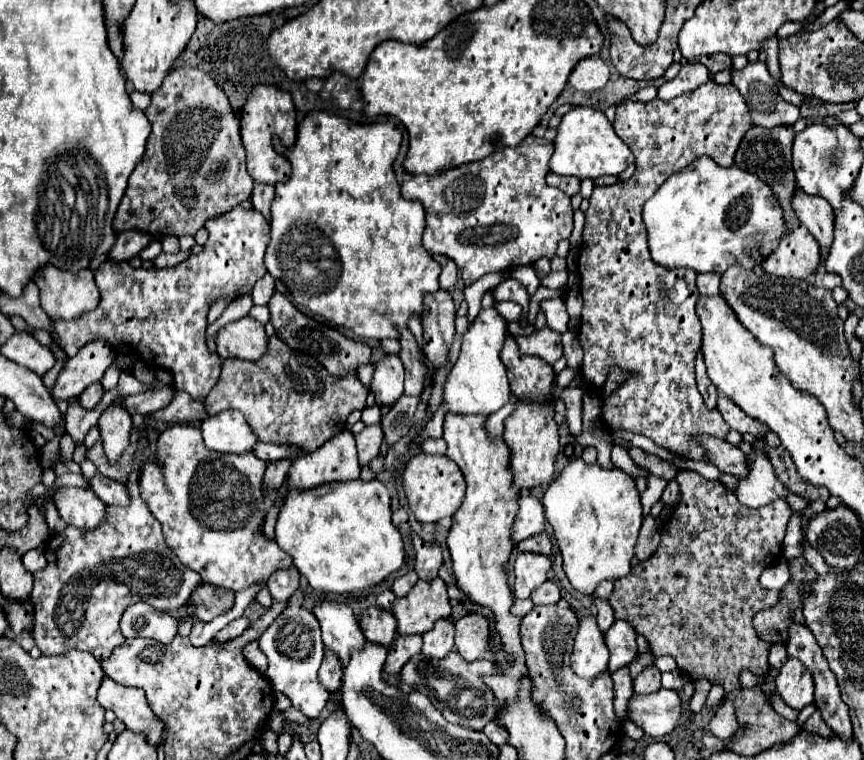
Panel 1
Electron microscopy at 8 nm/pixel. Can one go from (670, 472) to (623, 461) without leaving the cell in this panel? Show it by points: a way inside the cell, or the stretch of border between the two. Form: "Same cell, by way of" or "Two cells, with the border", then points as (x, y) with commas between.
Two cells, with the border (627, 448), (627, 451), (629, 452), (631, 459), (633, 459), (633, 461), (637, 465), (639, 465), (639, 467), (646, 469), (648, 472)

